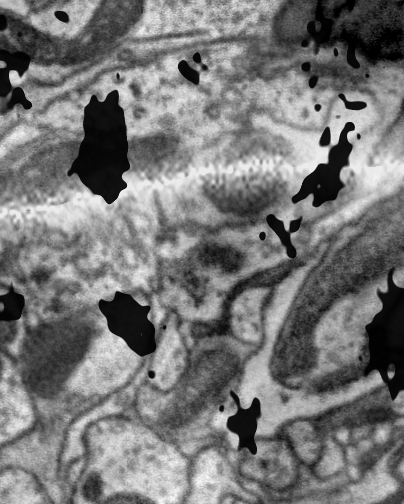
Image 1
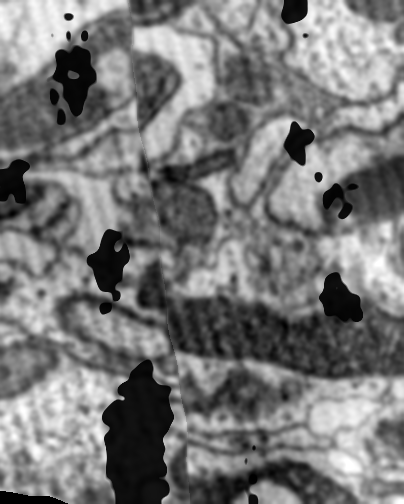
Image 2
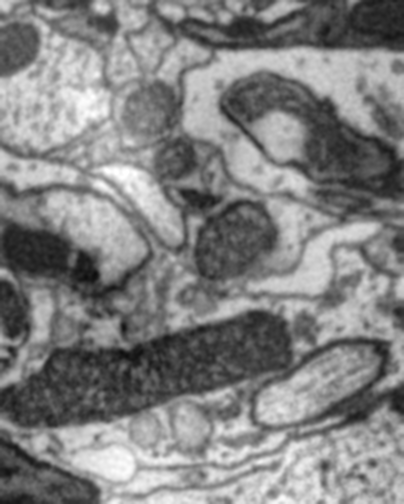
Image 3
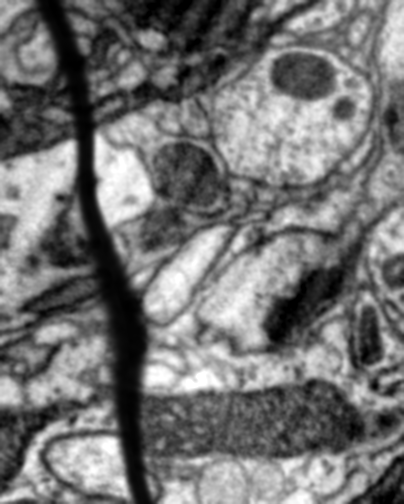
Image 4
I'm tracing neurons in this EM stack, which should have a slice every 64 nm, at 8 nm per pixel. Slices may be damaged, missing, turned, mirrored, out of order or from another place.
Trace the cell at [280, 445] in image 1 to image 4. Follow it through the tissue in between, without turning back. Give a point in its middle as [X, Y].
[164, 113]

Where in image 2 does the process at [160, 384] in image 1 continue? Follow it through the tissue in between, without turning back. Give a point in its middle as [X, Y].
[265, 146]

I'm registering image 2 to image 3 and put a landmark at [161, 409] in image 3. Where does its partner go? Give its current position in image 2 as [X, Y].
[274, 371]

